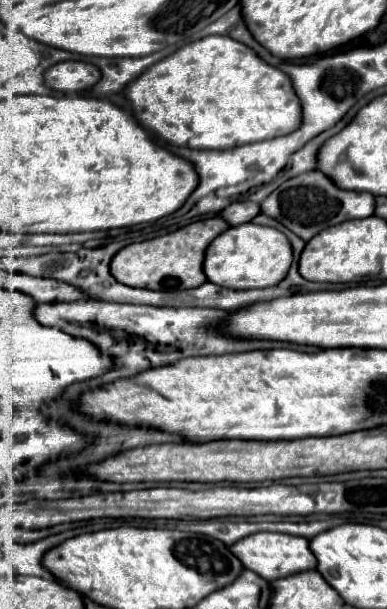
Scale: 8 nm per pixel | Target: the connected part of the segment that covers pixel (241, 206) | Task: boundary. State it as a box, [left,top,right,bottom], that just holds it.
[220,200,260,226]

